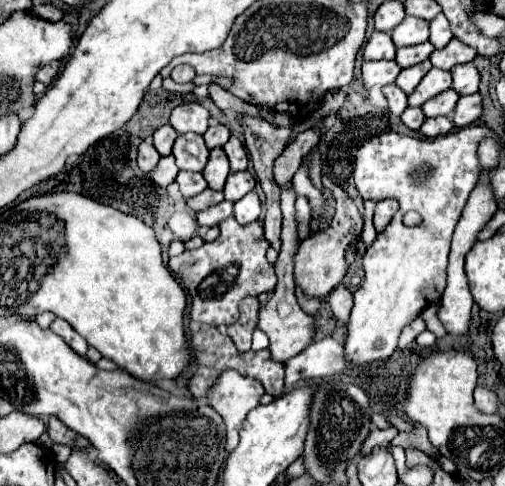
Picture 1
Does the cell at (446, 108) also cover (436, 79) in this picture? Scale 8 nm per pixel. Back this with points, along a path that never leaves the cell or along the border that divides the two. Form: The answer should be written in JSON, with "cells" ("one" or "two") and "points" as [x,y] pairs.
{"cells":"two","points":[[422,108],[422,105],[427,103],[432,97],[436,97],[436,95],[443,93],[446,89],[451,88]]}

